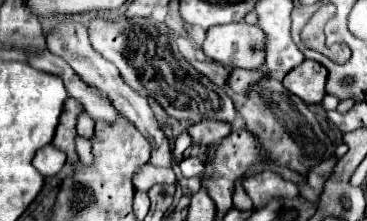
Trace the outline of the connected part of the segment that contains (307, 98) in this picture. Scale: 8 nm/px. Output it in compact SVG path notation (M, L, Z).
M304 60L300 66L290 70L282 84L296 96L300 96L306 104L318 104L326 96L326 78L328 70L314 62L314 60Z

